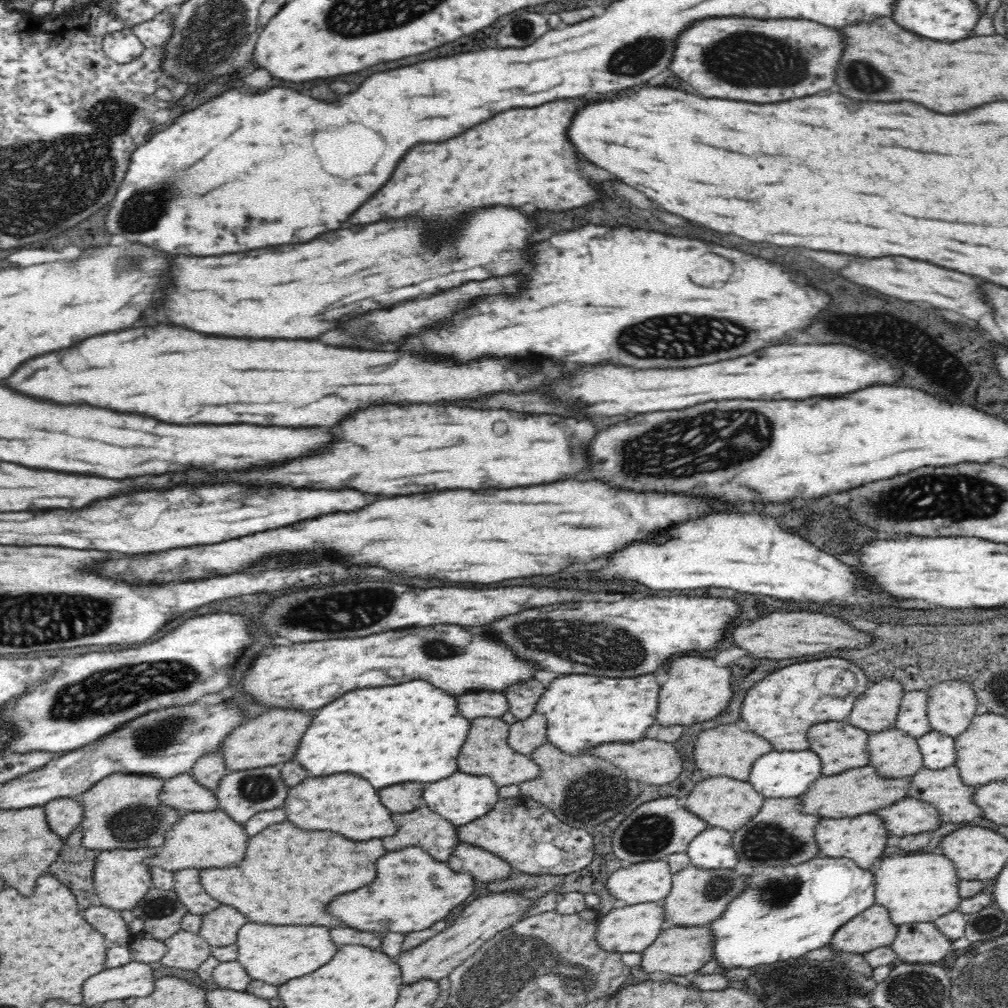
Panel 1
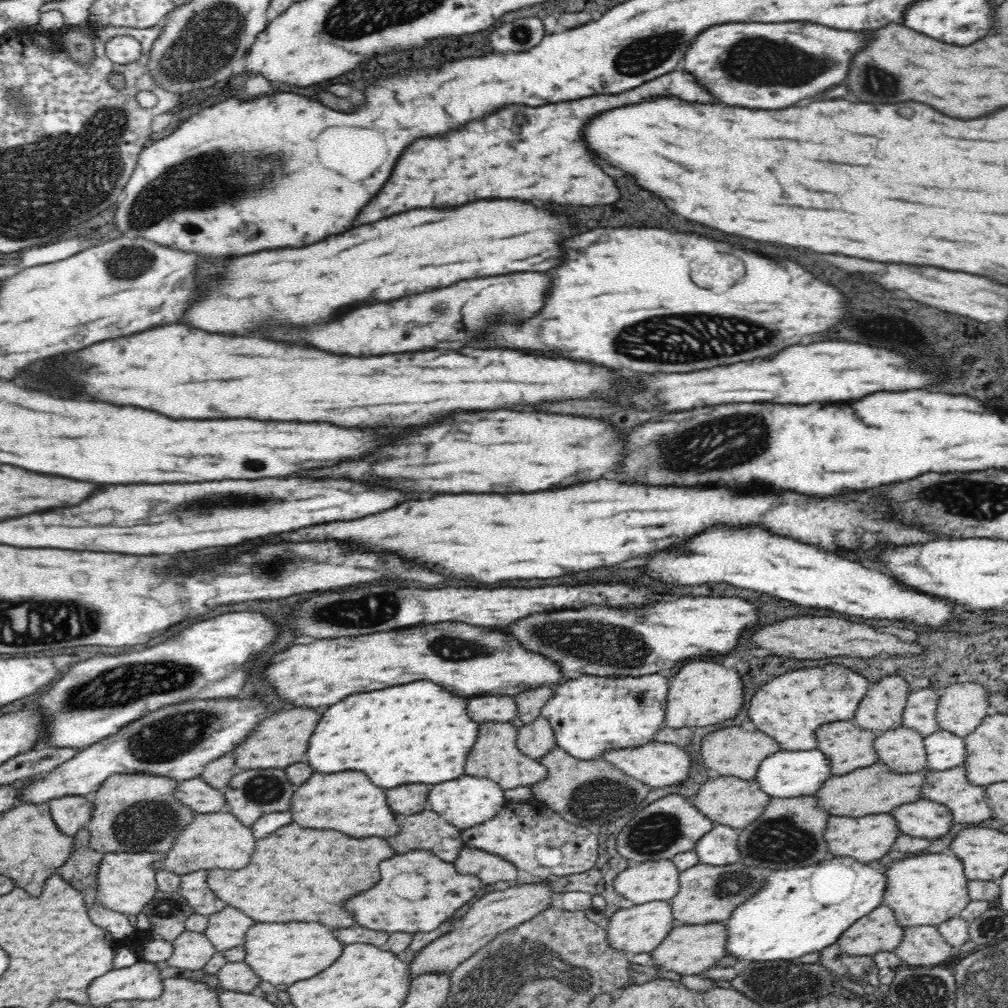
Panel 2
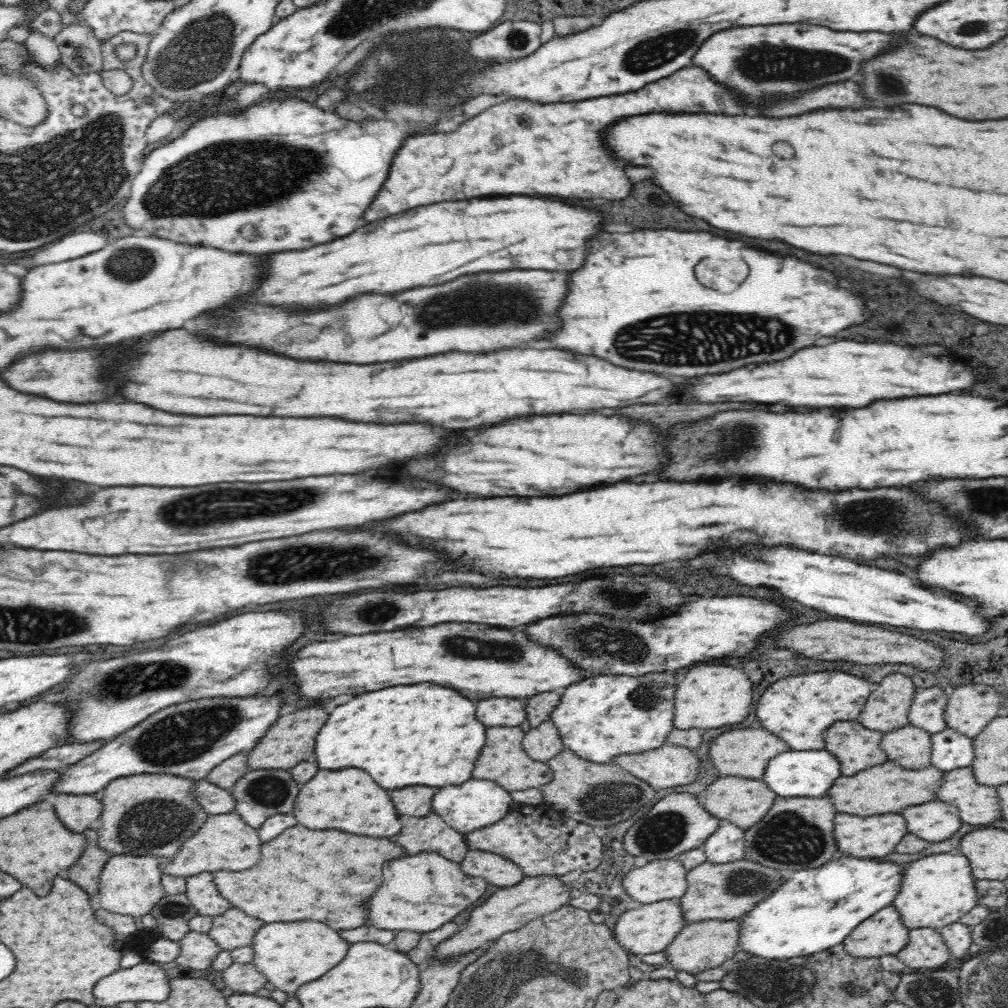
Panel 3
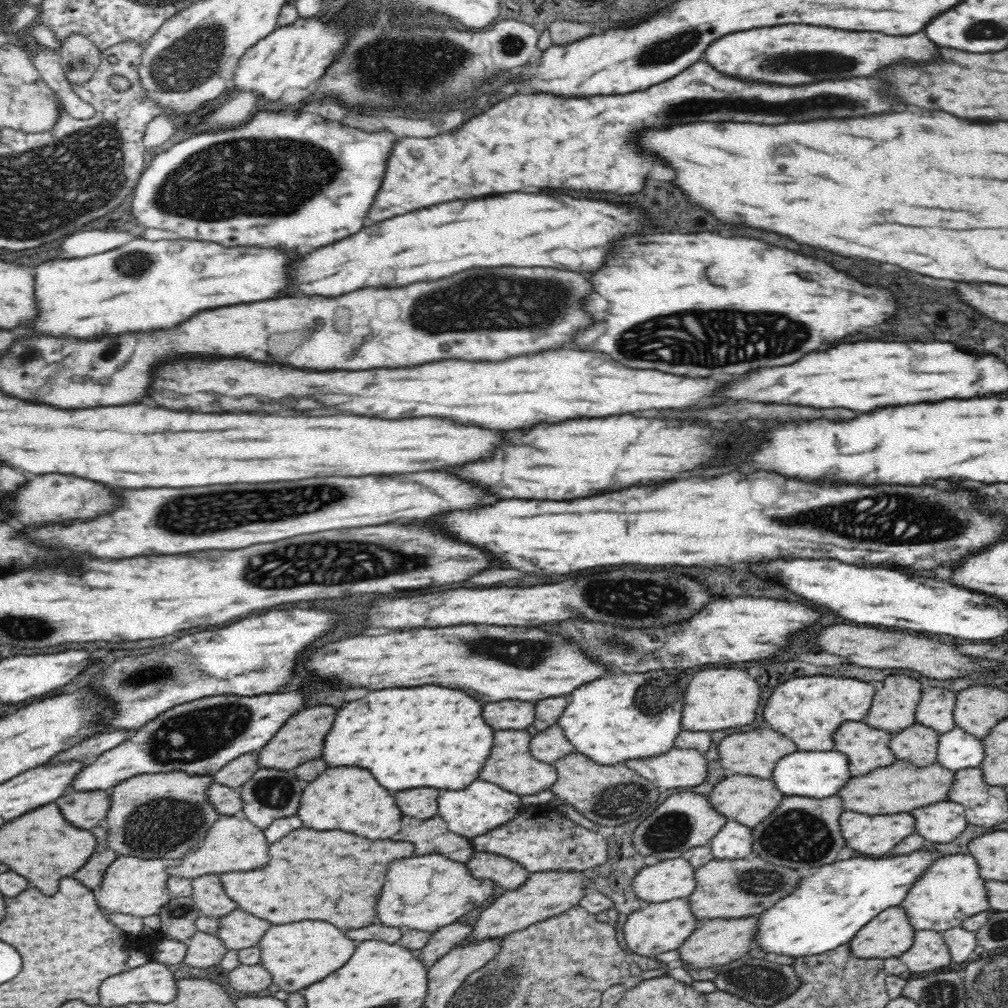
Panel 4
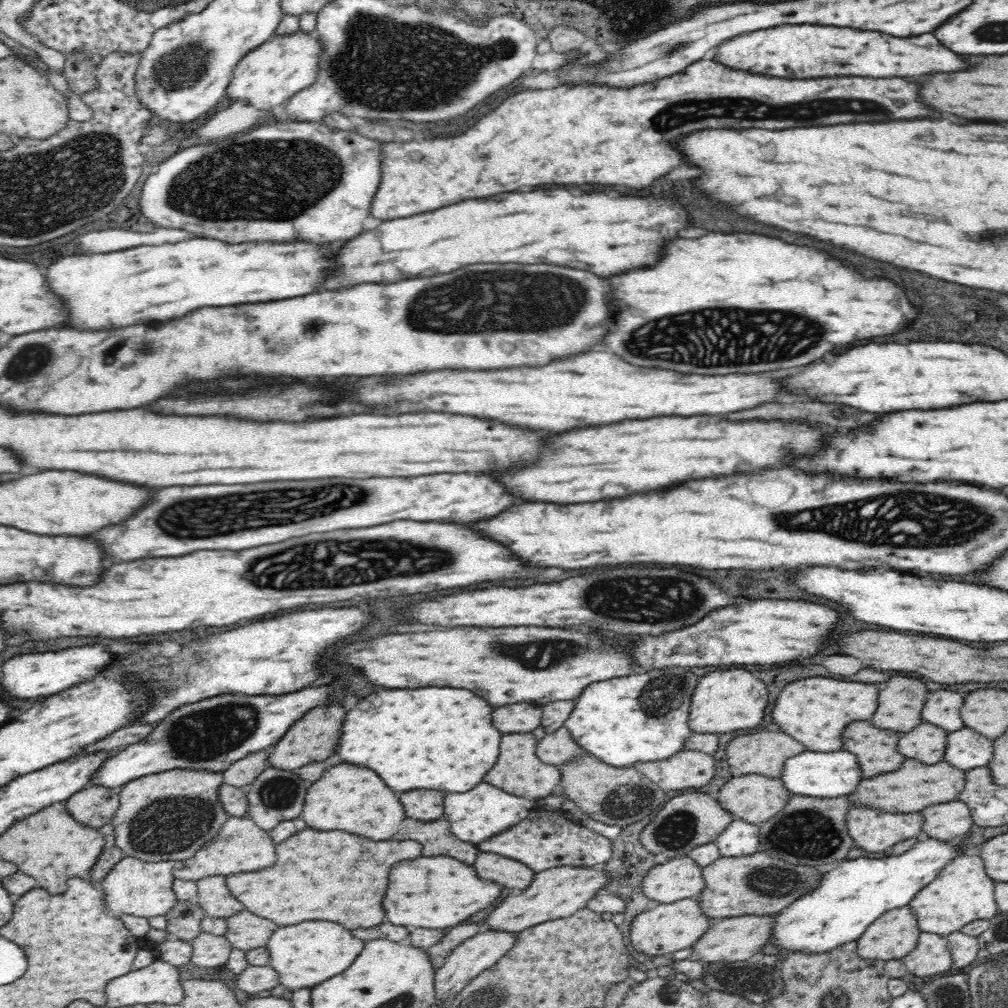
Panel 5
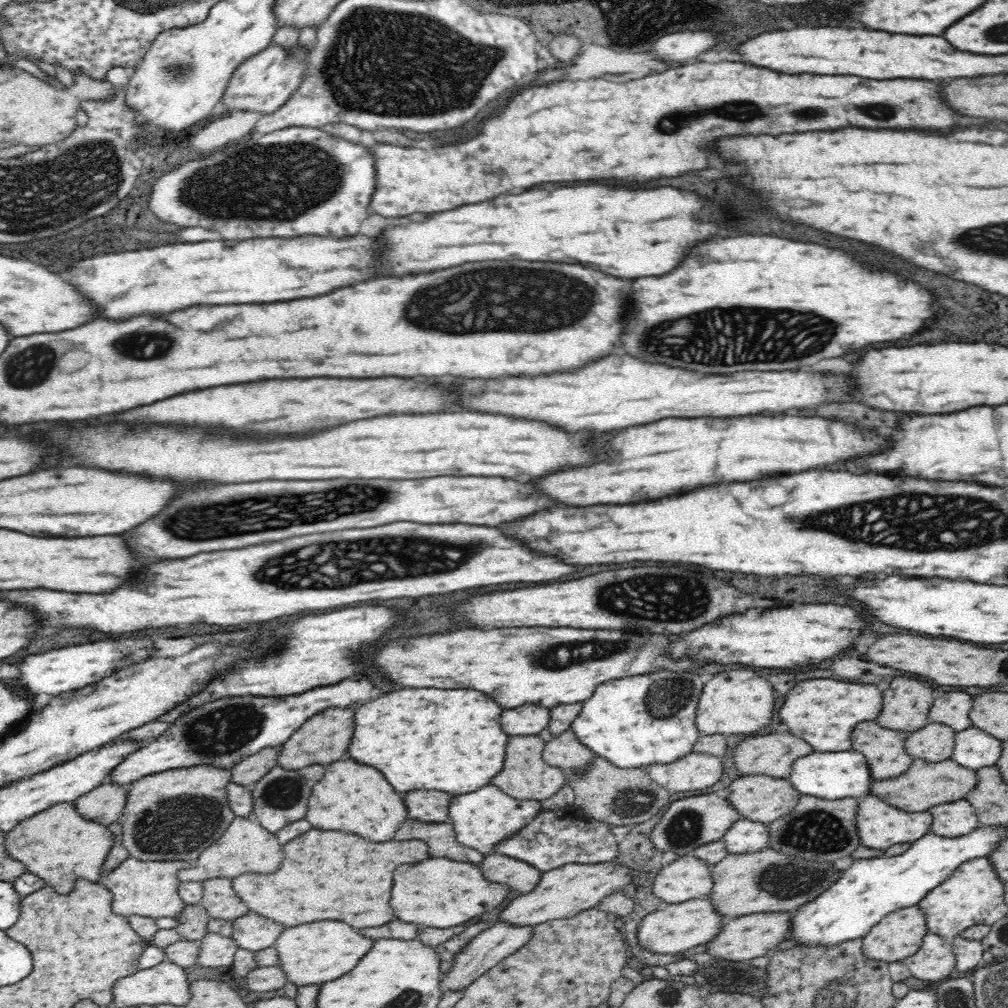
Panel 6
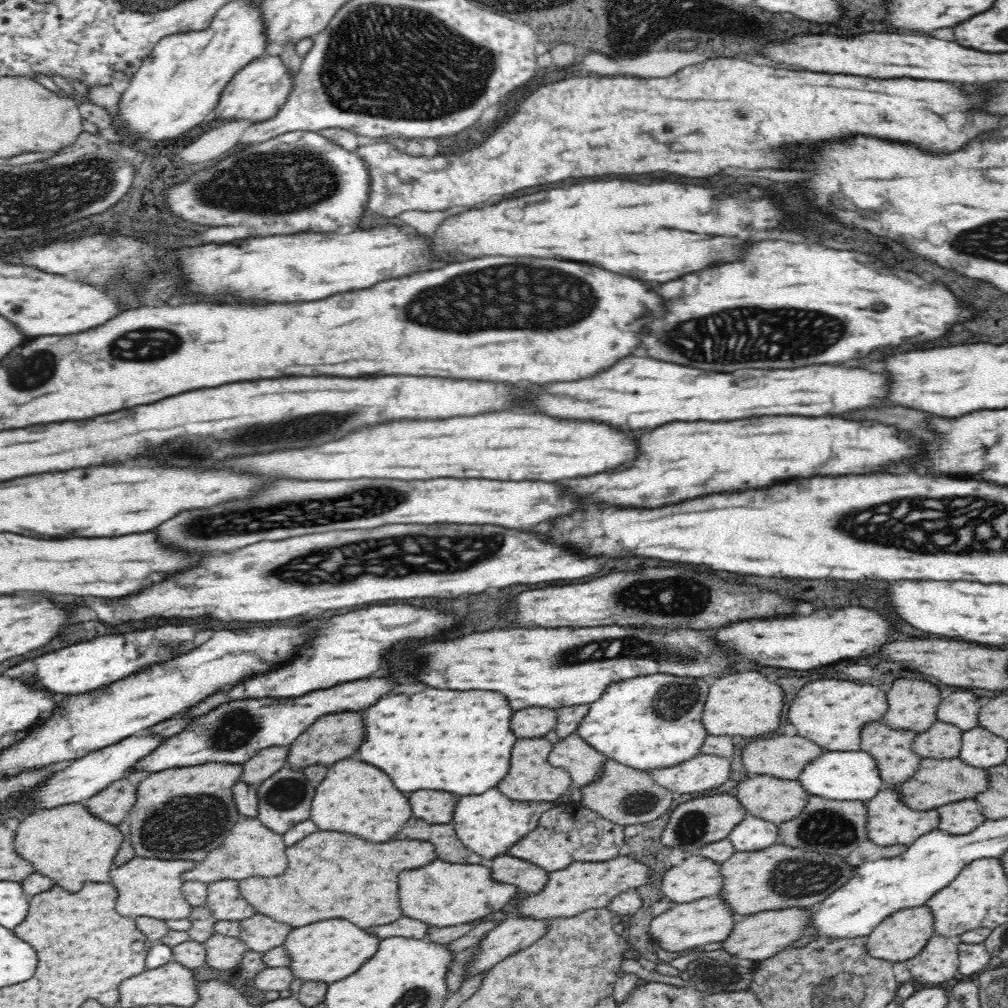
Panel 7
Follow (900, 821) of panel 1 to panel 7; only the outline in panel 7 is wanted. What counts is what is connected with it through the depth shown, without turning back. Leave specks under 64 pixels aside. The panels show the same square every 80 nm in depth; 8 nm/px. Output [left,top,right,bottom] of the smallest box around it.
[936,799,987,834]

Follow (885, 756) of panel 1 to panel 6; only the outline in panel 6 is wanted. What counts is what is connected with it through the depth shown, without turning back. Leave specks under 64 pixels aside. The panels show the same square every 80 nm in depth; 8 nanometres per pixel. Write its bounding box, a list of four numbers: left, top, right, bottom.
[905,721,956,762]

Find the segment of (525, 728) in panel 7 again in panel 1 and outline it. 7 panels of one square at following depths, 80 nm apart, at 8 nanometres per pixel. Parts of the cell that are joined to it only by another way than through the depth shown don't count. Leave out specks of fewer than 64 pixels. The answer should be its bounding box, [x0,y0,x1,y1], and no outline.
[458,691,510,718]

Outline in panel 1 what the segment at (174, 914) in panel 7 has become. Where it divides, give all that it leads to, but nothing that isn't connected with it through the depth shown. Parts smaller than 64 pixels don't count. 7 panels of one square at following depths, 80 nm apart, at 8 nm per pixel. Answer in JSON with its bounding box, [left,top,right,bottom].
[93,847,159,912]

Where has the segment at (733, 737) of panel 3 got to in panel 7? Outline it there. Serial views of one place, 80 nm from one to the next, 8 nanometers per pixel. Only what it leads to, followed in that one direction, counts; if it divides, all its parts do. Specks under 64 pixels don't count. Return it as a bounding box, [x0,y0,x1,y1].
[742,736,824,780]

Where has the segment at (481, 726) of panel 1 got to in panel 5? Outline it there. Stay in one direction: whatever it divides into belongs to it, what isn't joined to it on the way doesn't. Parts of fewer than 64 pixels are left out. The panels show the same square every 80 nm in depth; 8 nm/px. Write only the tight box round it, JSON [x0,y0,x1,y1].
[484,733,562,799]

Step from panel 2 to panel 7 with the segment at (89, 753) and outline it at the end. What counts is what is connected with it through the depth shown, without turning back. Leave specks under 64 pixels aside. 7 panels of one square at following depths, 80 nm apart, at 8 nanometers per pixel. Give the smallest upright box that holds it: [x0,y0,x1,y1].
[133,678,396,772]

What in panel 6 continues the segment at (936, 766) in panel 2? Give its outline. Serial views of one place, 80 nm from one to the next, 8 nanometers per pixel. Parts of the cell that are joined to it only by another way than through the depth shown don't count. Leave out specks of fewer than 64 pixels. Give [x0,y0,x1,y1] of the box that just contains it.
[952,727,1003,771]

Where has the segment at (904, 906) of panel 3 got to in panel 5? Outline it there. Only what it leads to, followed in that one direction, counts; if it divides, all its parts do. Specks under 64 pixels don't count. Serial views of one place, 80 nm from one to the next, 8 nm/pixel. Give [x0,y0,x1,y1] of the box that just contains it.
[909,855,1000,937]

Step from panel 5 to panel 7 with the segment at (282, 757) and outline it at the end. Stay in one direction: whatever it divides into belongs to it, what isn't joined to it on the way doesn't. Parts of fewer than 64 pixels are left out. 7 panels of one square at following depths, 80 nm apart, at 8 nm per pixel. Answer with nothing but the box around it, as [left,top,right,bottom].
[288,712,364,770]

